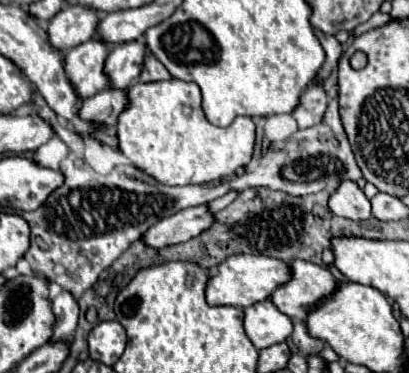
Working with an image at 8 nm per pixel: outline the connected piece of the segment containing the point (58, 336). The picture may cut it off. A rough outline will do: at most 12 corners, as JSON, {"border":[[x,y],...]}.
{"border":[[61,292],[51,310],[55,316],[49,342],[71,344],[79,306]]}

